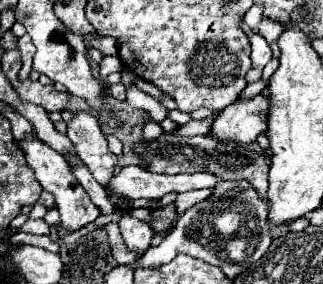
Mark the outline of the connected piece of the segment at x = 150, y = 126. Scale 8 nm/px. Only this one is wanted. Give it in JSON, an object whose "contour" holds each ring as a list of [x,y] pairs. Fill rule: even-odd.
{"contour":[[[151,118],[145,120],[145,126],[143,126],[144,140],[151,141],[153,138],[157,138],[161,132],[163,132],[163,128],[155,120],[151,120]]]}

